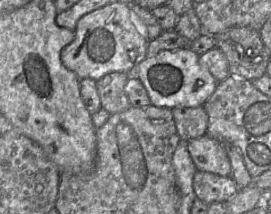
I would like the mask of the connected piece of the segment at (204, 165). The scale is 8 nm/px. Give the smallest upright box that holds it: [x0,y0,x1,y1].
[187,134,231,175]

